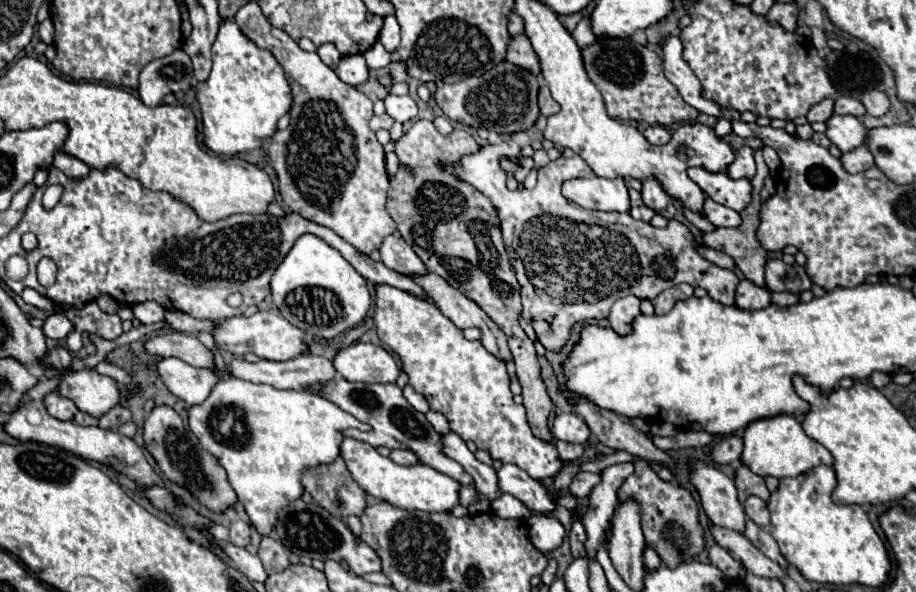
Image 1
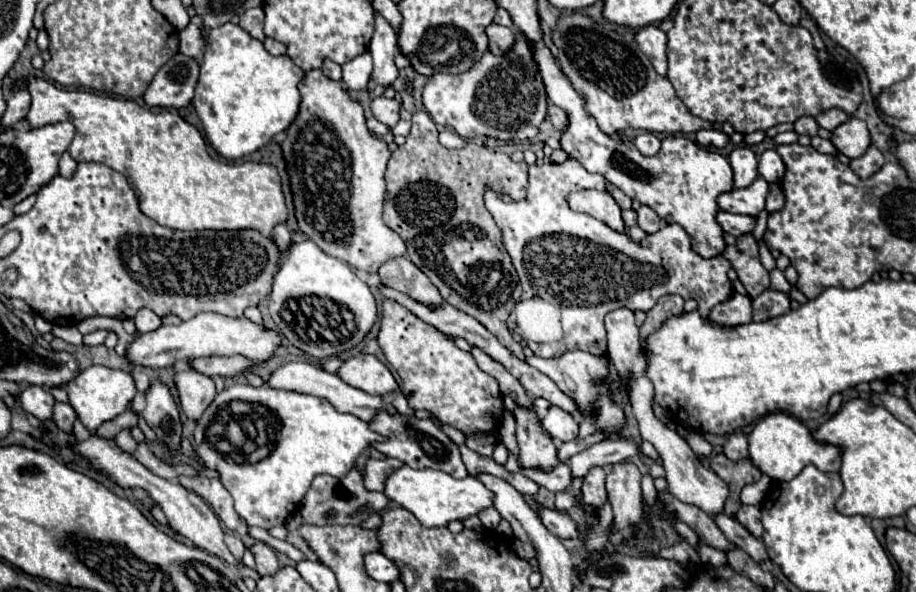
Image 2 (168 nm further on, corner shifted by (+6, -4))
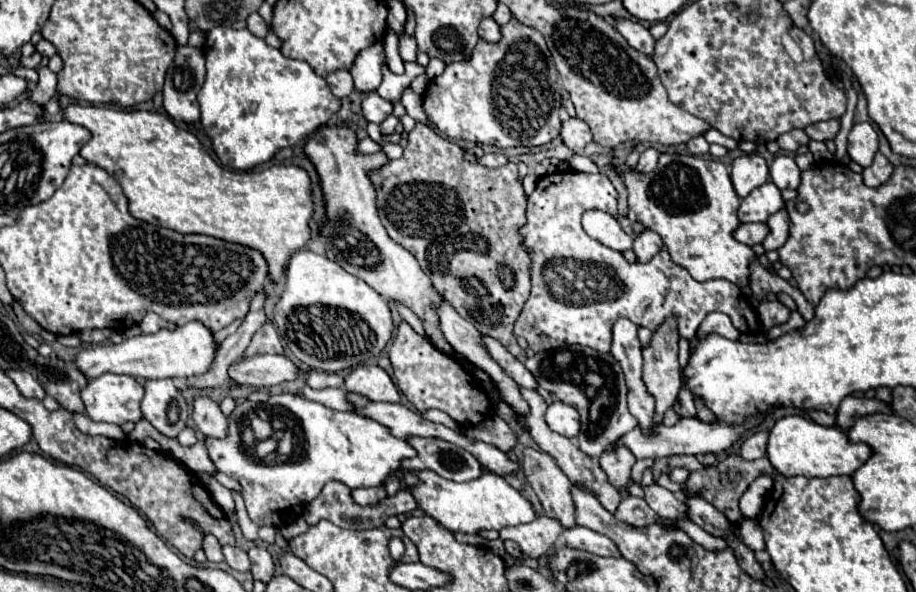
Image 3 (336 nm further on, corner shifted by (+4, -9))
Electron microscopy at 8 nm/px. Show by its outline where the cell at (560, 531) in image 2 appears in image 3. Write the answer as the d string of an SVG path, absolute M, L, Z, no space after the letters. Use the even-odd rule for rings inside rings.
M583 526L563 530L563 538L565 538L567 546L577 548L577 550L585 550L585 552L595 554L595 556L613 556L613 558L621 556L617 546L607 536L597 534L589 528L583 528Z

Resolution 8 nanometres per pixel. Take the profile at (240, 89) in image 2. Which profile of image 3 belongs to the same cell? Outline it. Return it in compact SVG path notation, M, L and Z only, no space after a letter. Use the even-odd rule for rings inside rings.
M213 28L207 32L203 52L207 58L207 78L197 94L201 124L211 138L213 150L221 164L231 170L253 170L255 166L269 162L277 150L293 148L295 144L305 142L341 108L341 100L335 98L327 80L315 74L307 62L285 58L277 48L267 46L263 38L253 36L247 28Z

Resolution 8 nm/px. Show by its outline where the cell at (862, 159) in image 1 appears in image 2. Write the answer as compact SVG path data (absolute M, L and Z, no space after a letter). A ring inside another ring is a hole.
M869 147L869 149L865 151L865 155L853 159L853 161L849 163L849 167L853 169L853 173L857 173L861 179L865 179L865 177L873 175L875 171L879 171L879 169L883 167L883 163L885 163L883 153L881 153L879 149L875 149L875 147Z

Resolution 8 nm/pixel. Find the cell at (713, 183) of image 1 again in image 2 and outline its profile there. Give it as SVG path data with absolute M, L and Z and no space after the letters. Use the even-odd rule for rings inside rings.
M757 177L745 189L731 189L727 193L721 193L717 197L717 203L723 211L755 217L765 207L765 197L767 197L767 181L763 177Z

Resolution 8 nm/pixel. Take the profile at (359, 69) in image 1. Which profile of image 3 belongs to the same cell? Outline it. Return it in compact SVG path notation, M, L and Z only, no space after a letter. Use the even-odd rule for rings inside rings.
M371 44L369 48L361 50L353 62L353 68L349 70L353 80L355 80L355 88L361 92L371 92L381 84L381 68L383 68L383 46Z

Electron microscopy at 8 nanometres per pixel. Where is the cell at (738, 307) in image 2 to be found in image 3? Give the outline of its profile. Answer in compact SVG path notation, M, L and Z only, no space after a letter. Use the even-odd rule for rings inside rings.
M721 312L707 314L707 318L701 322L695 338L689 342L691 350L695 350L695 342L699 342L699 338L705 338L707 334L719 334L719 336L725 336L729 340L737 340L739 338L739 330L731 324L731 318L721 314Z

